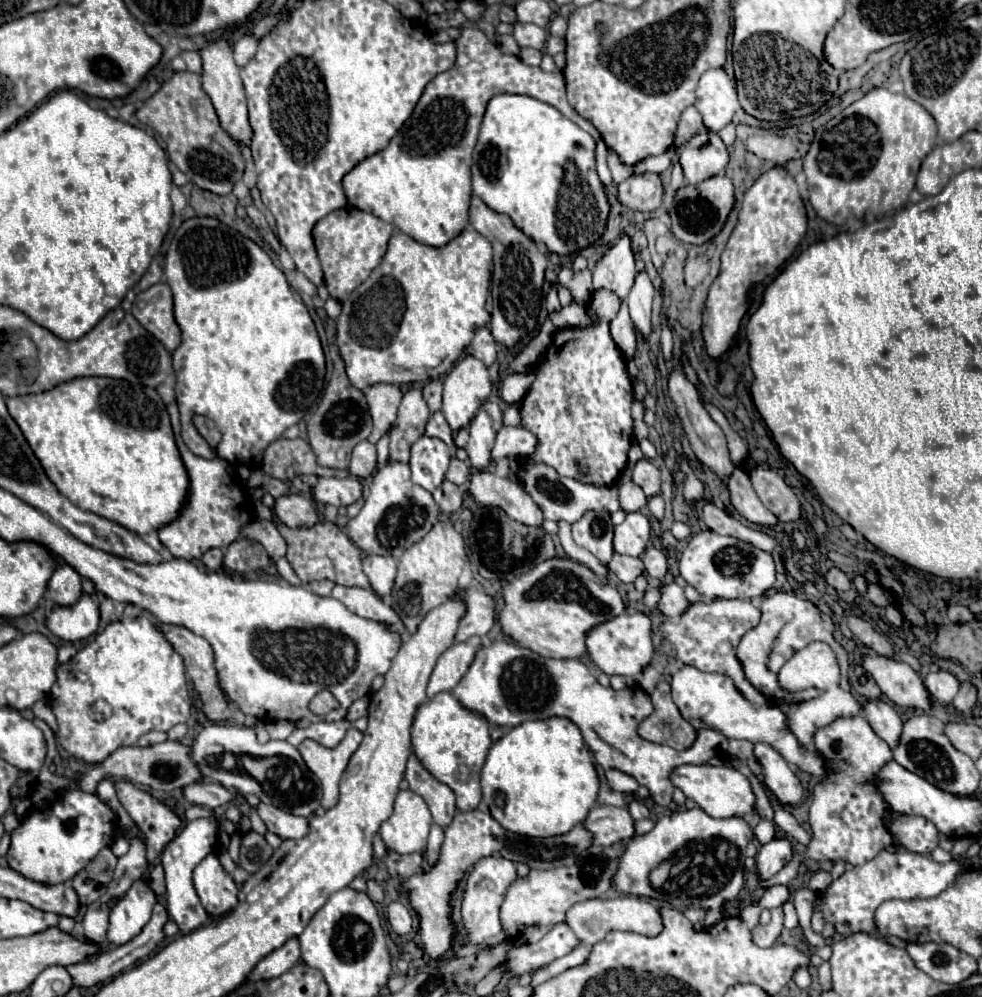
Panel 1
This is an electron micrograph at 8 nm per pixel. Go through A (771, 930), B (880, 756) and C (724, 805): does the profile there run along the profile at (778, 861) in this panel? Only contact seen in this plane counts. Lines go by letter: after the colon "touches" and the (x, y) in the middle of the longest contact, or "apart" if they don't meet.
A: apart
B: touches (785, 864)
C: apart

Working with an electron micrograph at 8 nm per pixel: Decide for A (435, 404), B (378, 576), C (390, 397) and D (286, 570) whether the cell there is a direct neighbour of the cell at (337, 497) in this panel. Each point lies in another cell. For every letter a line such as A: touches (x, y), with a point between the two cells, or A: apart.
A: apart
B: apart
C: apart
D: apart

